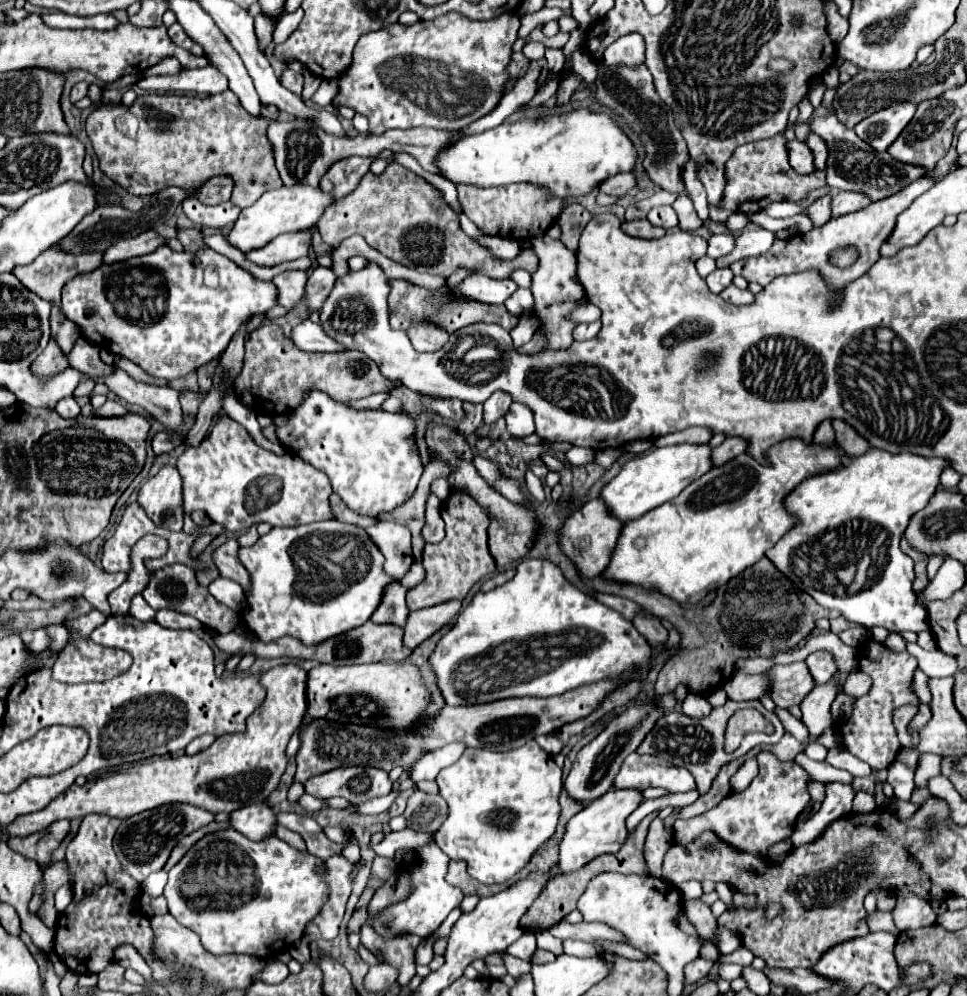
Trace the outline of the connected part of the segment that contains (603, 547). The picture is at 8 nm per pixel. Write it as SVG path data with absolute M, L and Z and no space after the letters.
M594 498L590 502L586 502L580 510L576 510L564 524L564 528L560 530L560 546L562 552L572 560L572 564L580 570L580 574L584 578L594 578L600 576L612 556L612 550L618 542L620 530L622 530L624 522L618 520L616 516L610 514L610 510L606 508L602 498Z

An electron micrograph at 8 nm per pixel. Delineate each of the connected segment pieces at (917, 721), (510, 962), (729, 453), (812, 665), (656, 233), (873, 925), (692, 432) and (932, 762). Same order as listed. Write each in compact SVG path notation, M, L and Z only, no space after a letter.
M920 702L918 706L918 714L916 714L916 718L910 722L910 726L916 728L916 730L920 730L928 720L930 720L930 708L928 708L926 704Z
M508 952L502 954L502 960L504 960L504 966L506 966L508 974L512 974L514 978L518 978L520 974L530 972L530 962L524 962L524 960L520 960L520 958L514 958L514 956L510 956Z
M728 436L716 450L714 450L714 466L722 466L728 460L736 458L738 454L744 454L748 448L748 442L738 436Z
M812 652L808 658L806 658L806 664L810 668L810 674L814 676L816 684L824 684L828 682L836 672L836 662L834 662L834 656L830 652Z
M634 220L634 222L622 222L622 230L636 238L662 238L664 228L652 226L648 220Z
M874 912L868 916L868 926L872 932L876 930L884 930L884 932L890 932L890 934L900 934L898 928L894 926L894 920L892 920L892 914L890 912Z
M704 426L700 428L686 428L682 432L674 432L668 436L660 436L654 444L656 446L670 446L670 444L680 444L680 442L688 442L688 444L706 444L710 442L712 432Z
M928 752L920 754L918 764L916 764L916 786L918 788L924 788L930 778L940 774L940 760L942 758L936 754L928 754Z

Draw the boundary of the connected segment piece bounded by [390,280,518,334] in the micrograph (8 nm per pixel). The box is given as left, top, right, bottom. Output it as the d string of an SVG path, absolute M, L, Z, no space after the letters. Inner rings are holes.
M398 280L398 318L390 316L390 326L398 330L408 330L412 320L430 318L436 326L442 326L442 330L446 330L448 334L454 334L460 328L470 326L474 322L494 322L508 332L518 324L518 316L510 314L504 306L482 306L482 302L442 302L442 294L446 294L446 290L450 288L442 286L438 290L426 290L422 286L414 286L408 280ZM392 320L398 320L398 324L396 322L392 324Z

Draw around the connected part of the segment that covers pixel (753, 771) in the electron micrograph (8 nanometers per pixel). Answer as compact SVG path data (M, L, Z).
M750 758L750 760L734 774L734 778L730 780L732 792L742 792L742 790L746 790L756 774L758 774L758 764L756 764L754 758Z

